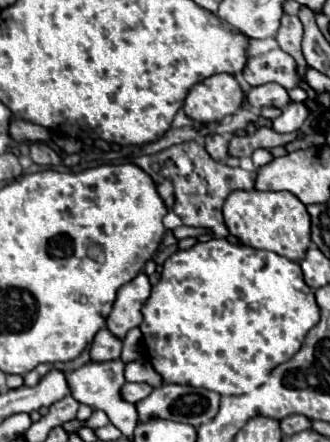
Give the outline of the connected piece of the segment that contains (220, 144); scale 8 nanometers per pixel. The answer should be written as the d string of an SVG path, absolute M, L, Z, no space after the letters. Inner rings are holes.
M219 134L205 136L205 148L207 148L209 156L211 156L213 160L217 160L217 162L229 158L227 146L229 146L229 138L227 138L227 136L219 136Z

